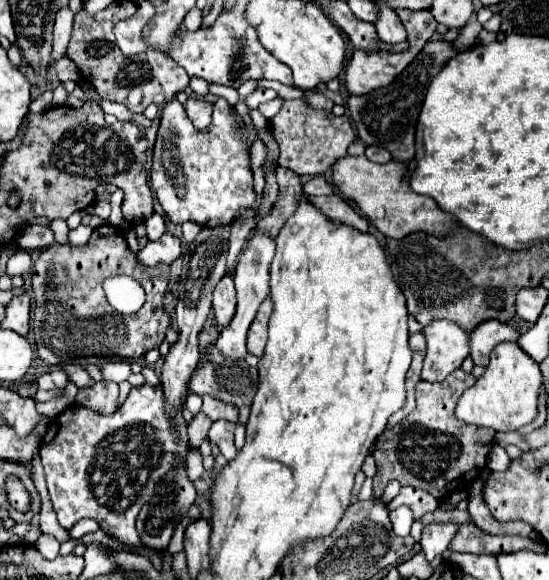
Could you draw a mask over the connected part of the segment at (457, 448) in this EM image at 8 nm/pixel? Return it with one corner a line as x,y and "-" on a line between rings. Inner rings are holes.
455,370
443,382
417,384
417,408
391,430
385,430
377,440
375,462
377,474
373,478
373,498
379,500
385,486
397,480
401,486
421,488
437,500
457,490
467,490
475,478
485,470
487,456
493,448
495,432
479,428
455,418
455,406
461,394
475,384
475,376

